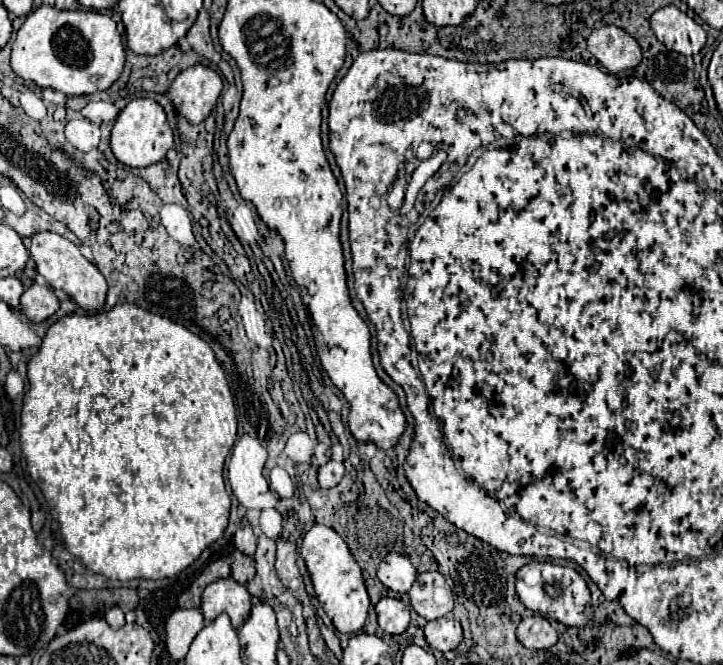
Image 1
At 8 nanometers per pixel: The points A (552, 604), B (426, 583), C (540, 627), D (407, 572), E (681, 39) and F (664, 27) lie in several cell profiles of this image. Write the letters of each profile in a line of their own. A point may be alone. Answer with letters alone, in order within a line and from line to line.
A
B
C
D
E F

